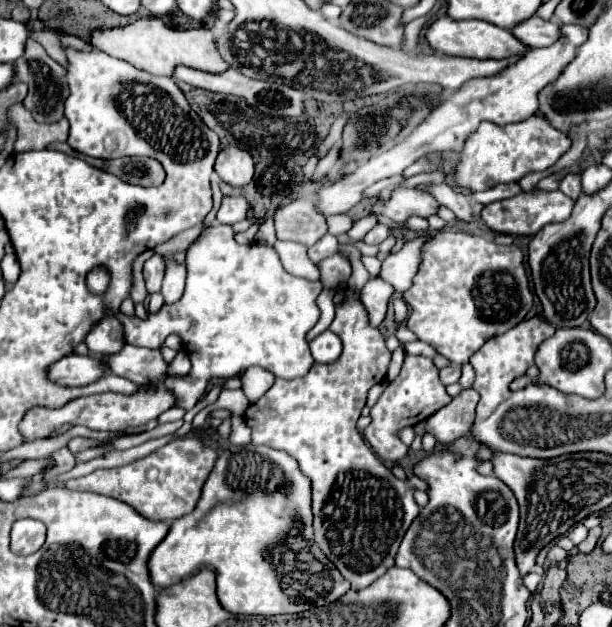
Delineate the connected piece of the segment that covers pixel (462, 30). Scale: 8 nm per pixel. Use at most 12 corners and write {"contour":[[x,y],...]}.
{"contour":[[440,16],[426,38],[450,56],[504,60],[530,46],[484,20]]}

